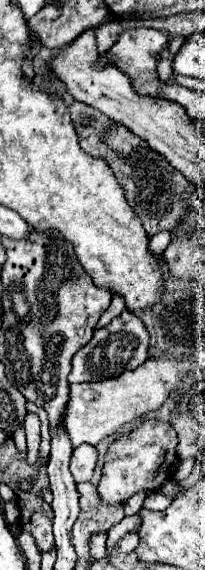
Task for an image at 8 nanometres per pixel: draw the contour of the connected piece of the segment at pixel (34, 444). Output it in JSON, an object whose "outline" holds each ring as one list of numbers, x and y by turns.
{"outline":[[27,413,24,419,26,429,26,445,28,449,27,462,30,465,36,463,41,442,41,424,39,417,33,413]]}

